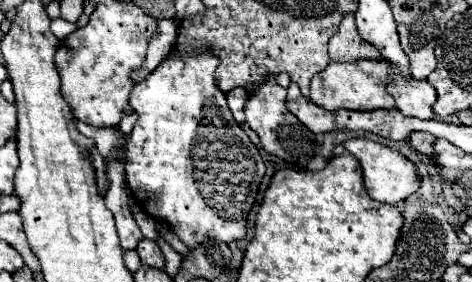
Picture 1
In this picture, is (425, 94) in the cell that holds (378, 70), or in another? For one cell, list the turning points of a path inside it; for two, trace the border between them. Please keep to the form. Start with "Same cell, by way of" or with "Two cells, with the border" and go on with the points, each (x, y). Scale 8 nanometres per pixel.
Two cells, with the border (387, 62), (390, 70), (390, 78), (389, 83), (386, 85), (386, 91), (395, 99), (396, 108)

